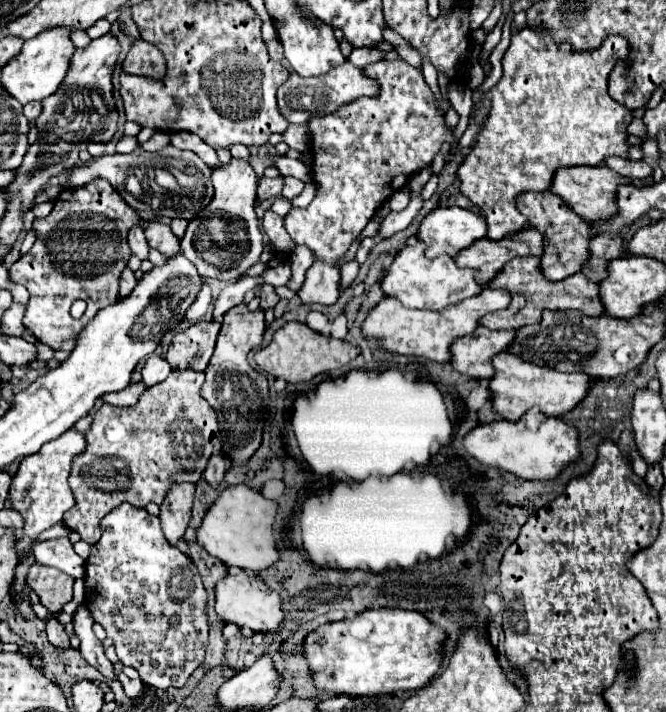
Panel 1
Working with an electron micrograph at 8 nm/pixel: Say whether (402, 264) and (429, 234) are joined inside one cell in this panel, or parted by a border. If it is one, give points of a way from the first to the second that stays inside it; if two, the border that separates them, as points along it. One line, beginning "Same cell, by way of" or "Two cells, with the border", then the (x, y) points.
Two cells, with the border (419, 241), (425, 244), (425, 255), (428, 258), (437, 258), (441, 255), (448, 255), (453, 257)

